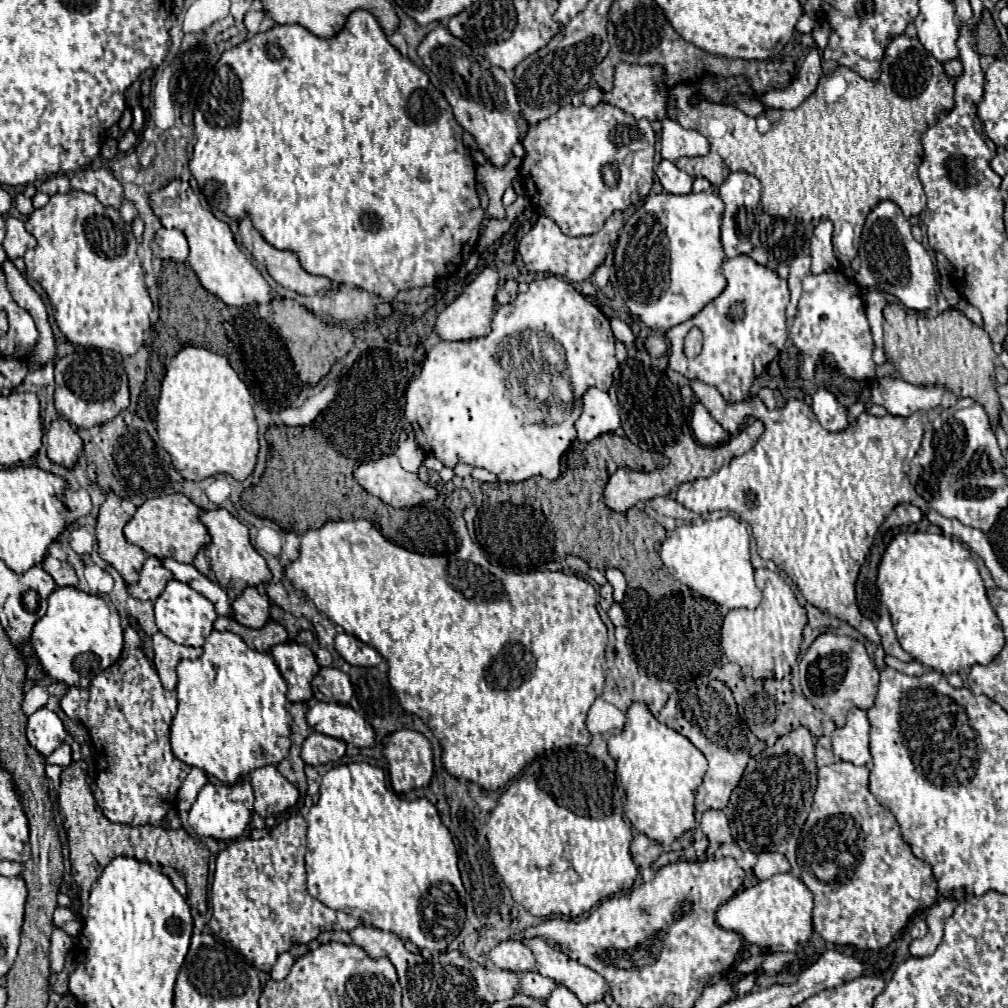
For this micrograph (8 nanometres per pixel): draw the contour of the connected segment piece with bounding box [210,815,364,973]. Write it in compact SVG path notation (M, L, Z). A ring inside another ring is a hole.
M296 815L270 829L262 839L234 839L216 859L210 927L220 939L250 959L254 967L266 973L270 973L278 955L290 951L296 943L308 945L322 931L352 931L364 925L360 919L334 911L308 895L304 887L306 829L306 819Z

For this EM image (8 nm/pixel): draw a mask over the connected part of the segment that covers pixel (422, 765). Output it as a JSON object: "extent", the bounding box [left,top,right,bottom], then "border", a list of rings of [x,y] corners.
{"extent":[384,731,434,793],"border":[[[396,731],[384,741],[384,755],[390,765],[390,783],[396,793],[428,787],[434,777],[432,745],[418,731]]]}

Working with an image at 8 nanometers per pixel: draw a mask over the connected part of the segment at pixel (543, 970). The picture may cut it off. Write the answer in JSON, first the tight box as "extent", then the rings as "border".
{"extent":[522,937,608,1005],"border":[[[532,937],[532,939],[522,939],[522,943],[532,949],[538,973],[554,979],[556,983],[566,985],[572,993],[576,993],[576,997],[584,1005],[602,1001],[604,995],[608,993],[608,985],[602,975],[568,959],[568,955],[564,955],[560,949],[550,947],[544,939]]]}

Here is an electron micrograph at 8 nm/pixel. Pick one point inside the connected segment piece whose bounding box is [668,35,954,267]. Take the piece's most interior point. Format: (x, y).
(824, 160)

